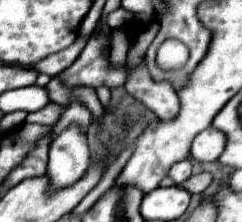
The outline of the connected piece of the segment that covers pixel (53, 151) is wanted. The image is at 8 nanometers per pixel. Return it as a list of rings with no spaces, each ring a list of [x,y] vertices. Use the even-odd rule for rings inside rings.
[[[66,127],[58,139],[50,145],[50,163],[48,163],[48,177],[52,189],[68,187],[76,183],[90,165],[90,149],[88,137],[78,127]]]

